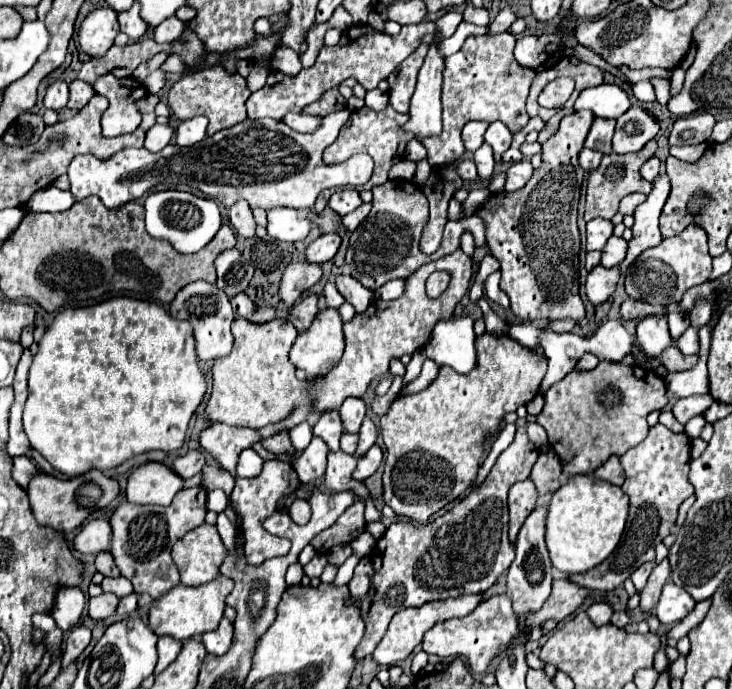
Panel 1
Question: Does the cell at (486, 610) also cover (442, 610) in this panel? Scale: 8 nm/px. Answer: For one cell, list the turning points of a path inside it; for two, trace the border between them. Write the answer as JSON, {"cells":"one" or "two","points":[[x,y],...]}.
{"cells":"two","points":[[420,644],[423,640],[423,635],[433,625],[454,618],[466,617],[477,608],[477,605],[486,596]]}

